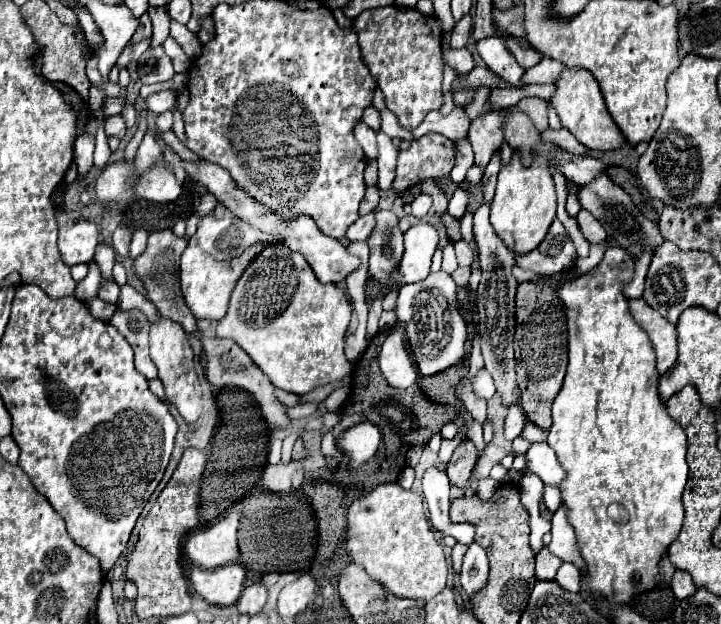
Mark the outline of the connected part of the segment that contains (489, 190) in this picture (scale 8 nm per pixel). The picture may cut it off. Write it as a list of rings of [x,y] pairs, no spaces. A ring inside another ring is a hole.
[[[493,154],[491,162],[487,164],[485,174],[483,174],[483,200],[485,200],[485,204],[493,202],[491,198],[495,194],[495,180],[497,180],[499,170],[501,170],[501,154]]]

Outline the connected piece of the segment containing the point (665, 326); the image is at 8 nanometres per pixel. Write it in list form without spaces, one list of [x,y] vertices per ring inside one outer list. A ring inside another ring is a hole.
[[[629,300],[629,310],[635,322],[649,334],[651,346],[657,356],[657,370],[665,374],[677,362],[677,330],[645,300]]]

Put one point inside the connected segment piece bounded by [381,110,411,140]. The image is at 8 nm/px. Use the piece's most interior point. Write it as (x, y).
(389, 125)

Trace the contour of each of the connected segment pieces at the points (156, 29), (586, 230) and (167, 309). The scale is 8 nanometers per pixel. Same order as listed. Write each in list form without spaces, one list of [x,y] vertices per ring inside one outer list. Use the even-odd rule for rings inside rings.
[[[151,6],[147,10],[147,14],[149,14],[151,22],[153,22],[153,46],[163,44],[165,38],[169,36],[169,22],[171,22],[169,14],[165,12],[163,6]]]
[[[581,210],[577,214],[577,224],[579,224],[579,228],[581,228],[581,232],[583,232],[583,236],[587,238],[589,244],[601,244],[601,242],[607,240],[605,228],[589,212]]]
[[[171,230],[151,232],[145,252],[133,262],[133,272],[147,288],[149,300],[153,300],[155,308],[165,318],[173,318],[175,322],[179,322],[185,332],[197,332],[197,318],[191,314],[189,306],[185,304],[185,298],[181,294],[181,284],[179,284],[179,258],[185,246],[187,246],[187,240],[181,236],[175,236]]]

